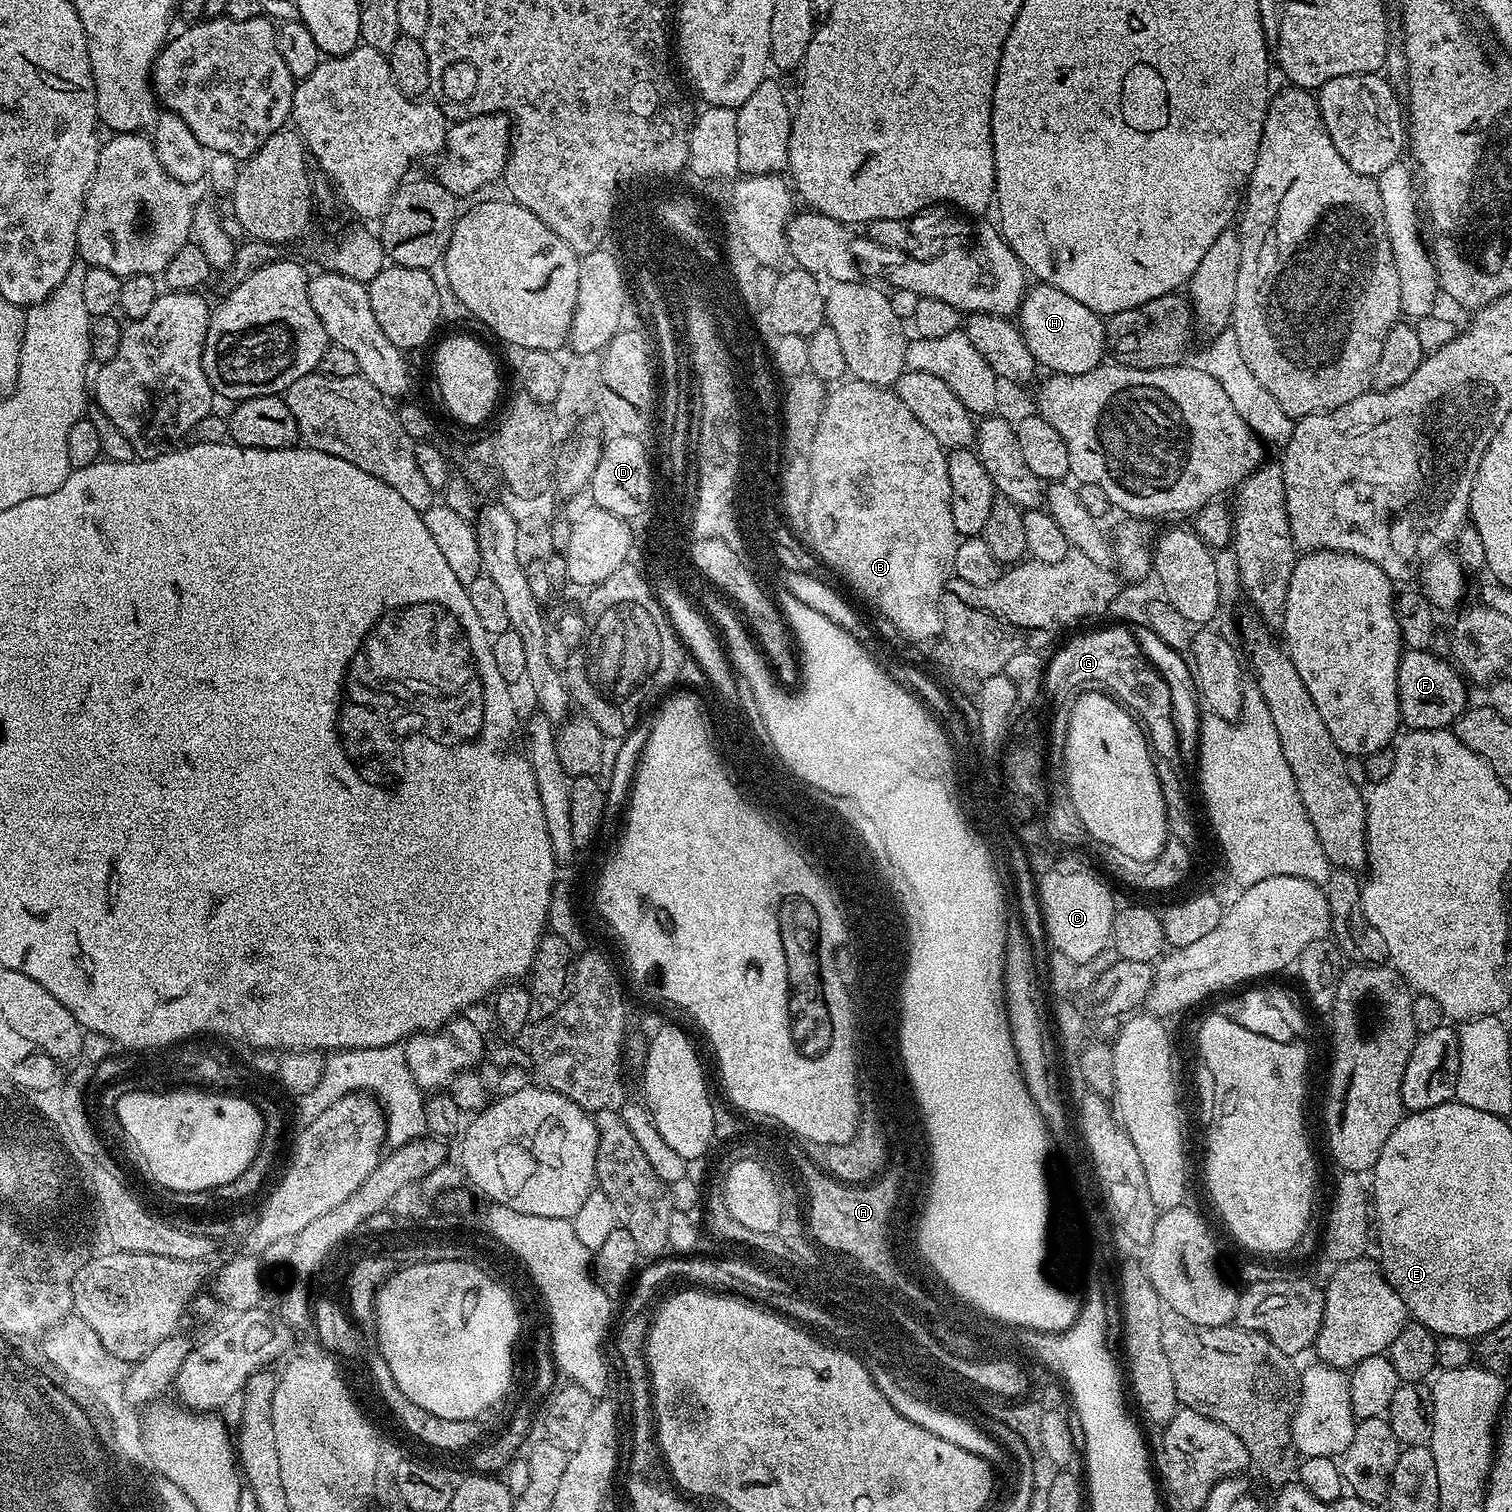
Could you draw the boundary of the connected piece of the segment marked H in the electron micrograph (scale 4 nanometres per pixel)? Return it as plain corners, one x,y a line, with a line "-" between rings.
1039,282
1033,285
1025,291
1020,304
1018,327
1037,365
1041,369
1049,368
1049,373
1062,376
1086,374
1097,368
1106,356
1105,321
1100,313
1090,310
1090,306
1082,306
1082,302
1070,298
1070,294
1062,294
1062,290
1054,286

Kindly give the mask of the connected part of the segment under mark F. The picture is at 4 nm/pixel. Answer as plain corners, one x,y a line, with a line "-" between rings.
1423,648
1407,649
1398,666
1398,706
1403,727
1408,730
1451,729
1469,707
1465,677
1455,663
1435,656
1435,651

